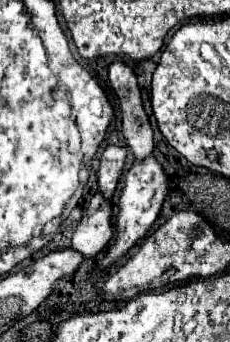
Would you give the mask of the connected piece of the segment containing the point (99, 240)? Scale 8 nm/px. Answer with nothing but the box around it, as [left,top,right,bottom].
[70,193,112,257]

